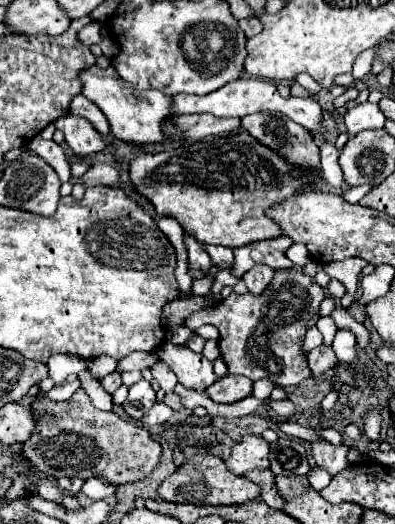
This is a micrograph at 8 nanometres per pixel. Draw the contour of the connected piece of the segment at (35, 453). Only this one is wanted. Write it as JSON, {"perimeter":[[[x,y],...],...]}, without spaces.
{"perimeter":[[[84,389],[60,403],[36,399],[32,409],[38,415],[38,427],[22,449],[28,461],[46,477],[80,477],[84,481],[96,477],[110,485],[124,485],[146,479],[160,463],[162,445],[148,429],[122,419],[114,411],[96,409]]]}

